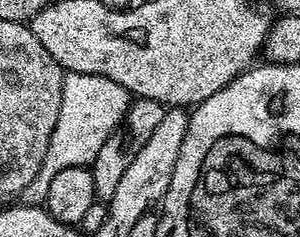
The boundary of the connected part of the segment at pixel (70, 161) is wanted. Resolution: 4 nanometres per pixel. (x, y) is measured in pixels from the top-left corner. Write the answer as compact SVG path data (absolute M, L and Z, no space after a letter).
M66 72L62 78L60 118L56 118L56 130L52 130L52 138L48 142L48 154L44 154L40 170L22 191L21 203L26 206L45 205L48 186L52 178L60 174L60 170L68 170L72 166L85 168L93 164L104 142L108 142L108 138L122 124L122 119L130 109L131 103L132 97L126 88L108 78L96 74Z

